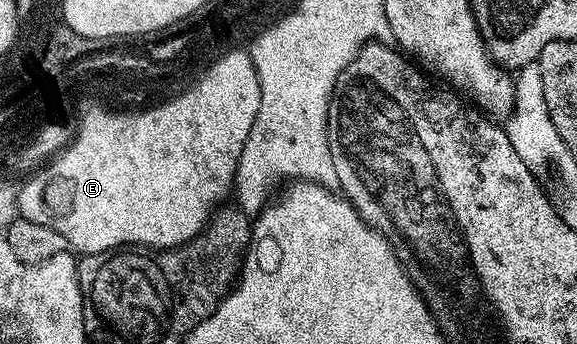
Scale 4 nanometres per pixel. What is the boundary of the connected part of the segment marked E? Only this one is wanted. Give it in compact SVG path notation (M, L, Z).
M231 56L218 65L206 80L202 81L197 92L185 100L178 101L178 105L172 105L171 109L158 109L158 113L122 113L126 111L103 111L96 115L82 117L82 126L78 134L57 154L45 167L39 168L29 178L26 186L18 189L17 216L23 221L40 223L40 227L52 227L52 231L60 231L64 235L67 246L79 254L108 253L119 247L145 247L147 249L173 249L176 245L184 245L197 237L206 228L211 213L215 212L219 203L225 202L231 196L234 188L234 176L236 167L240 163L240 151L244 151L244 143L248 139L248 131L252 131L252 123L256 119L256 111L259 110L260 83L256 75L256 67L252 61L246 61L246 57Z

